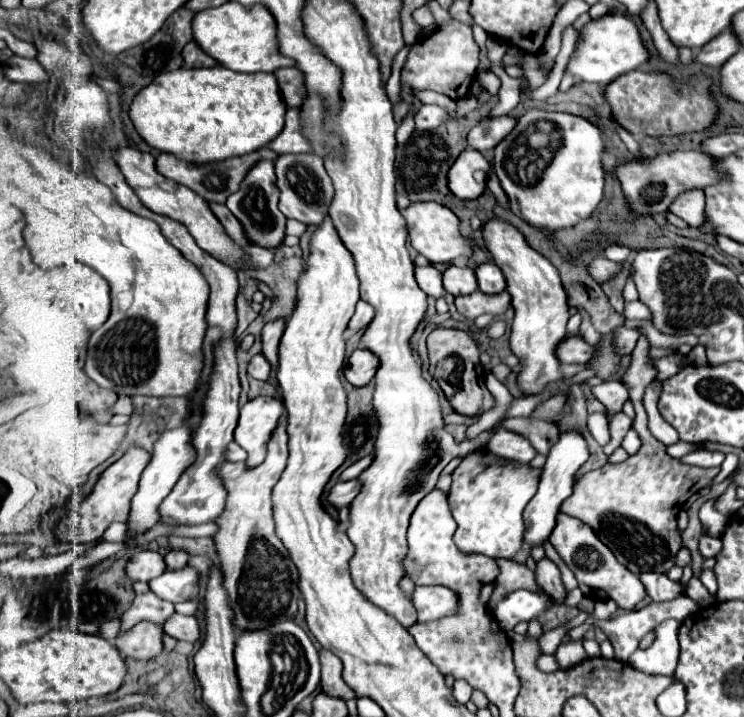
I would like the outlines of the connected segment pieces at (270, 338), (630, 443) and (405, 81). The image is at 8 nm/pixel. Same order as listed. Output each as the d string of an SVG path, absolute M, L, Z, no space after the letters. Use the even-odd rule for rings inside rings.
M277 318L277 320L271 320L265 324L263 332L261 332L261 340L263 340L263 356L267 358L267 362L271 364L271 378L269 382L275 386L277 390L277 398L281 398L281 388L279 388L279 382L277 382L277 368L279 368L279 362L277 362L277 350L279 350L279 340L285 332L285 318Z
M631 428L627 432L627 436L623 438L623 442L621 442L621 448L625 448L627 454L635 454L635 452L638 452L640 446L641 440L639 440L639 434Z
M453 20L447 26L437 28L437 32L433 32L433 36L427 36L427 38L421 38L419 42L415 42L411 46L407 62L401 70L401 102L393 107L395 122L397 124L401 122L401 118L407 114L411 104L415 106L416 111L423 105L414 96L415 90L435 90L453 100L469 96L469 88L475 82L477 66L479 66L479 46L473 38L471 26L461 24L457 20Z

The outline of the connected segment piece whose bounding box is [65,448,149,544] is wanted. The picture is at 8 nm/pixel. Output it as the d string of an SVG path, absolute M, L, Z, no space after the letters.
M129 448L115 464L111 464L101 474L93 492L81 502L81 506L73 514L69 514L65 538L77 544L91 544L93 540L103 536L103 532L109 528L111 522L127 522L131 510L131 498L139 488L139 478L147 462L149 462L149 452L145 452L143 448Z

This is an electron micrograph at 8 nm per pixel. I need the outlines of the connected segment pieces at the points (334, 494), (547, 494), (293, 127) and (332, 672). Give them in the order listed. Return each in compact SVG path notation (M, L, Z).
M349 480L349 482L337 482L333 488L331 488L331 494L329 494L329 502L341 510L345 506L351 504L351 500L357 496L359 492L359 482L357 480Z
M571 428L567 432L559 432L557 442L553 442L551 448L549 448L547 462L543 466L543 474L541 474L541 480L539 480L537 494L525 506L525 526L527 526L525 552L521 552L521 556L515 556L513 560L525 562L531 546L533 544L543 544L543 540L549 538L549 534L551 534L551 530L555 526L555 518L557 518L557 512L559 512L559 504L567 496L571 496L573 482L575 482L575 472L587 462L587 458L589 458L589 446L587 446L585 438L581 436L581 432L577 432L575 428Z
M291 108L285 114L285 128L281 134L267 144L269 150L281 154L301 154L301 152L311 152L309 142L301 136L301 126L299 126L299 108Z
M321 648L319 658L321 658L321 688L323 688L323 692L327 692L331 696L341 696L345 700L355 698L355 692L341 678L341 670L343 670L341 660L325 648Z

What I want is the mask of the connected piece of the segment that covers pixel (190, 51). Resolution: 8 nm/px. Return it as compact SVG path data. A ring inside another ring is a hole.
M193 40L183 48L183 66L185 68L209 68L209 66L215 66L217 62L207 56Z

